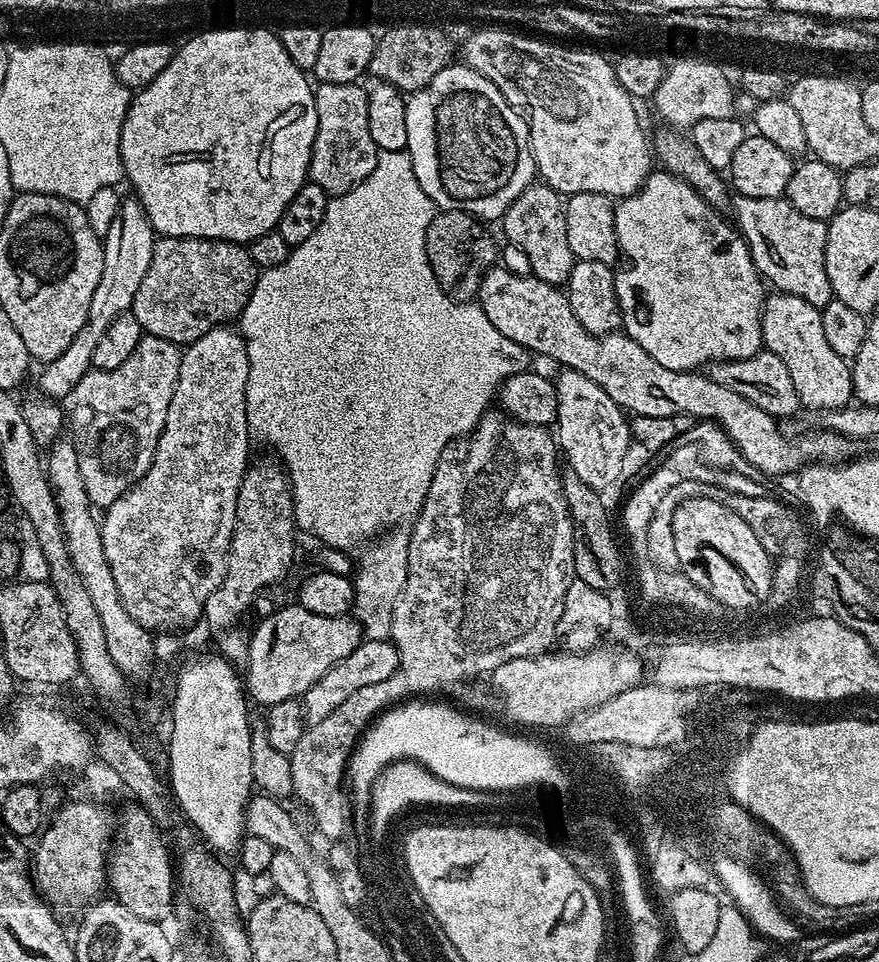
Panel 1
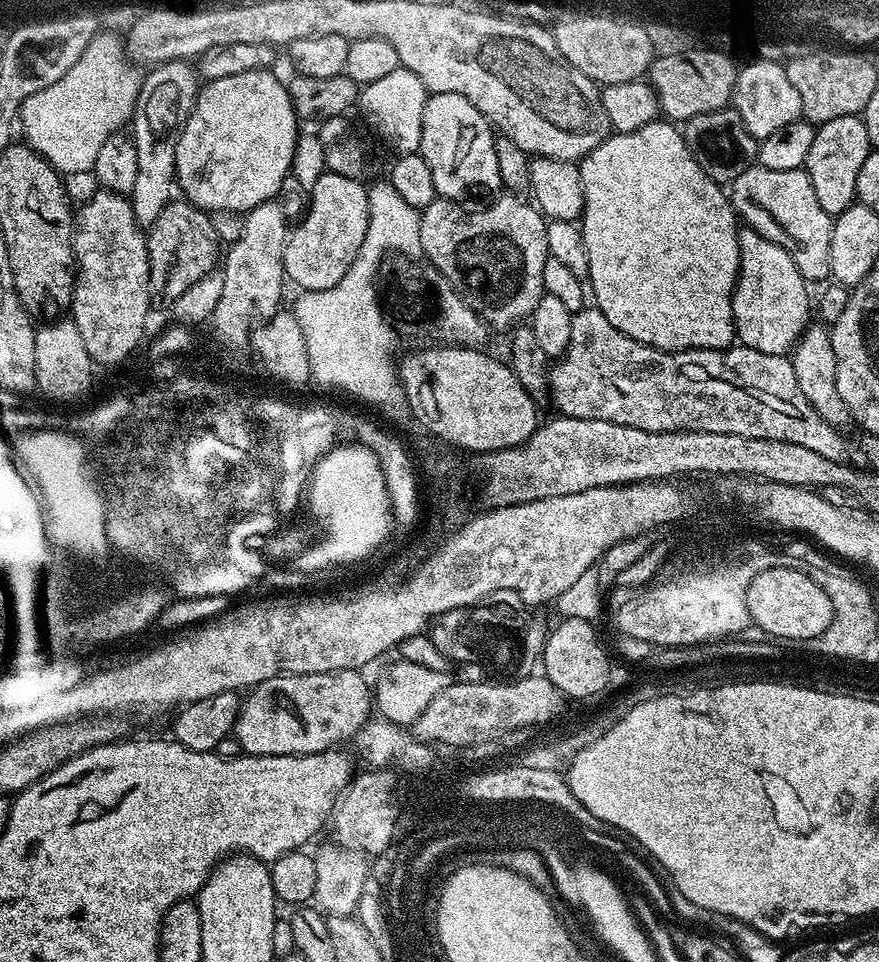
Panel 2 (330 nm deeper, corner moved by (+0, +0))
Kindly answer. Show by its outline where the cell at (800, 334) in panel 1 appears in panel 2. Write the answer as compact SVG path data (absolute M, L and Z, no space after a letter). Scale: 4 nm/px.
M751 226L741 227L736 237L740 247L740 271L732 295L732 321L738 330L739 343L775 356L791 353L810 323L809 285L783 244Z

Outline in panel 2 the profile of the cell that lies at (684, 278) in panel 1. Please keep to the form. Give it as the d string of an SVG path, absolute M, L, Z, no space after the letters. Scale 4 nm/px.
M672 122L660 123L646 124L632 133L616 132L609 135L579 161L580 177L584 183L582 248L585 253L588 251L587 279L590 281L590 292L591 295L592 292L596 295L595 307L600 308L602 314L606 314L606 318L613 326L622 330L622 334L643 344L649 344L652 348L658 348L662 352L683 352L689 348L726 348L733 343L738 332L732 321L732 295L740 271L736 209L732 207L729 193L721 185L715 184L700 169L686 146L681 129Z

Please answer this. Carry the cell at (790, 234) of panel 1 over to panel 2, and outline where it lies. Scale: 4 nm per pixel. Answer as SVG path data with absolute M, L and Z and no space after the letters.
M750 166L740 172L730 185L732 207L737 217L744 216L751 227L769 238L778 238L779 243L791 252L798 270L805 281L827 281L830 276L830 238L833 217L822 210L818 195L807 172L799 168L772 170Z

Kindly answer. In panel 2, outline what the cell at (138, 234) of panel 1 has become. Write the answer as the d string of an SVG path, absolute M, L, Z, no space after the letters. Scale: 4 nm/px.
M168 60L164 64L155 65L149 72L152 73L141 79L140 93L130 121L130 135L138 150L138 175L134 181L134 190L130 193L130 199L136 221L141 226L150 226L154 222L154 218L158 218L158 214L162 214L162 210L174 198L176 141L180 139L180 133L188 121L188 115L191 114L192 107L196 104L198 91L197 69L187 60Z

